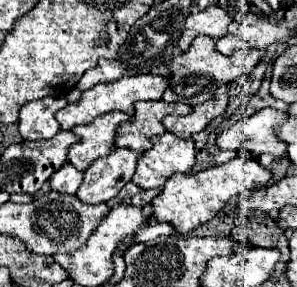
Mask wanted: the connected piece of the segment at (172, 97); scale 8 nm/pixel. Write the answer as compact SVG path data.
M196 37L190 45L190 49L178 57L174 57L170 63L168 63L168 69L170 69L170 85L166 87L162 99L168 101L168 103L186 103L186 105L198 105L198 103L204 103L208 101L216 89L224 83L232 83L234 79L250 73L258 61L262 59L264 51L260 49L240 49L236 51L234 55L226 57L222 53L218 53L214 49L214 41L210 37Z

